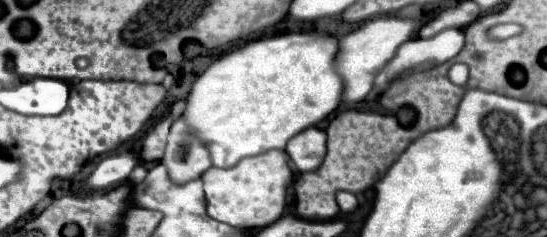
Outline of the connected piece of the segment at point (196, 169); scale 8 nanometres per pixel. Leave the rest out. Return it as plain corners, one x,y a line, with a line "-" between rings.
178,118
170,128
162,164
168,168
170,178
176,184
196,180
212,166
208,148
188,128
184,118

